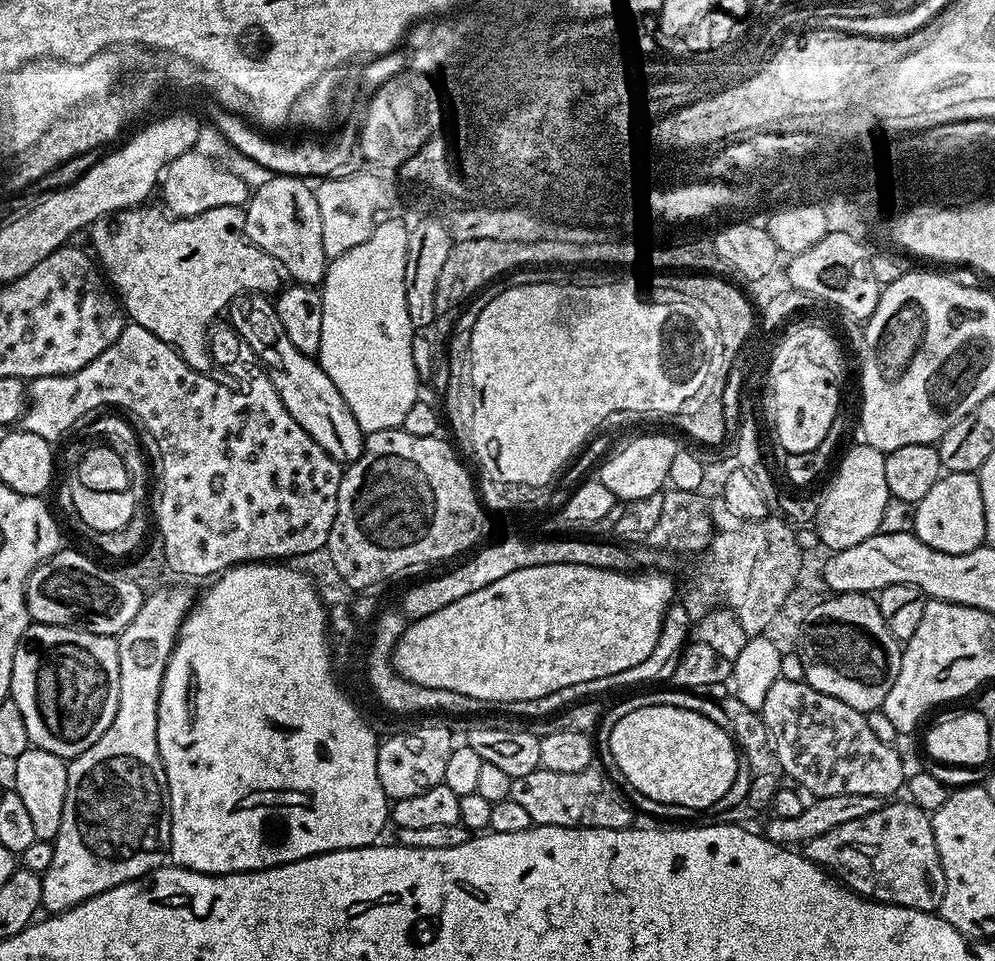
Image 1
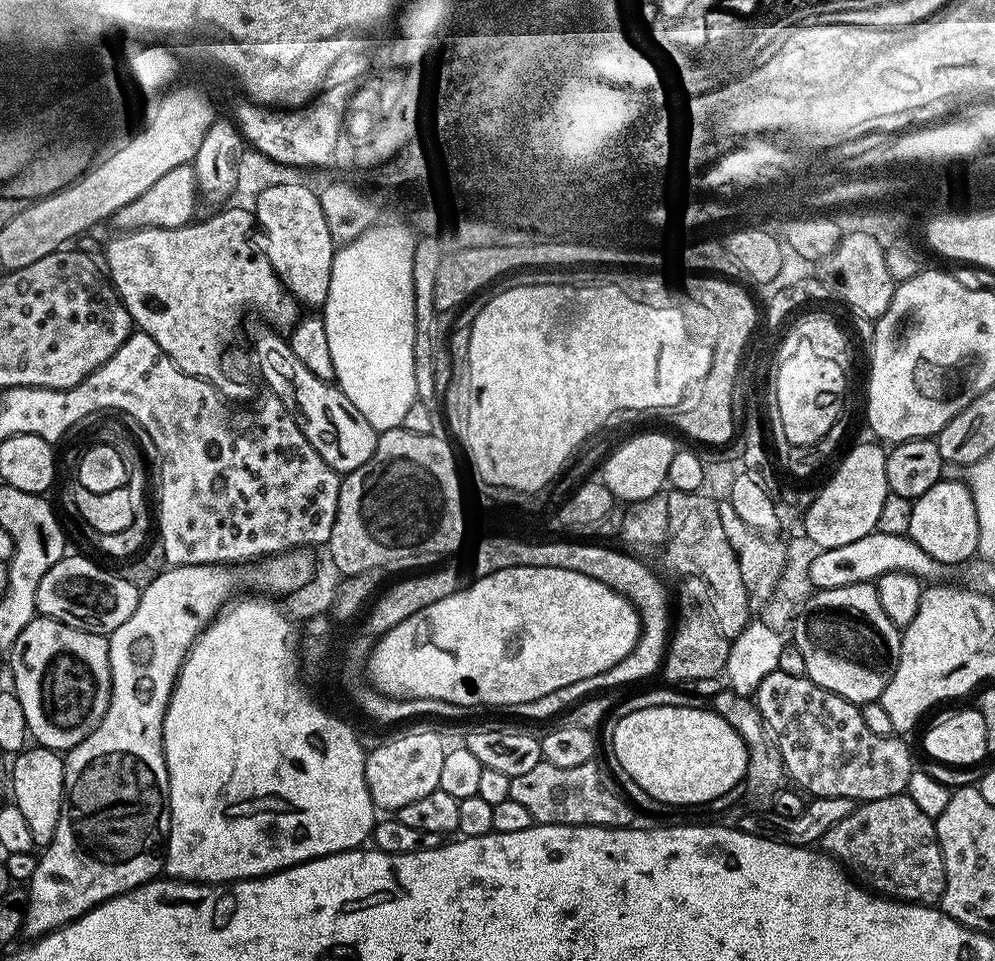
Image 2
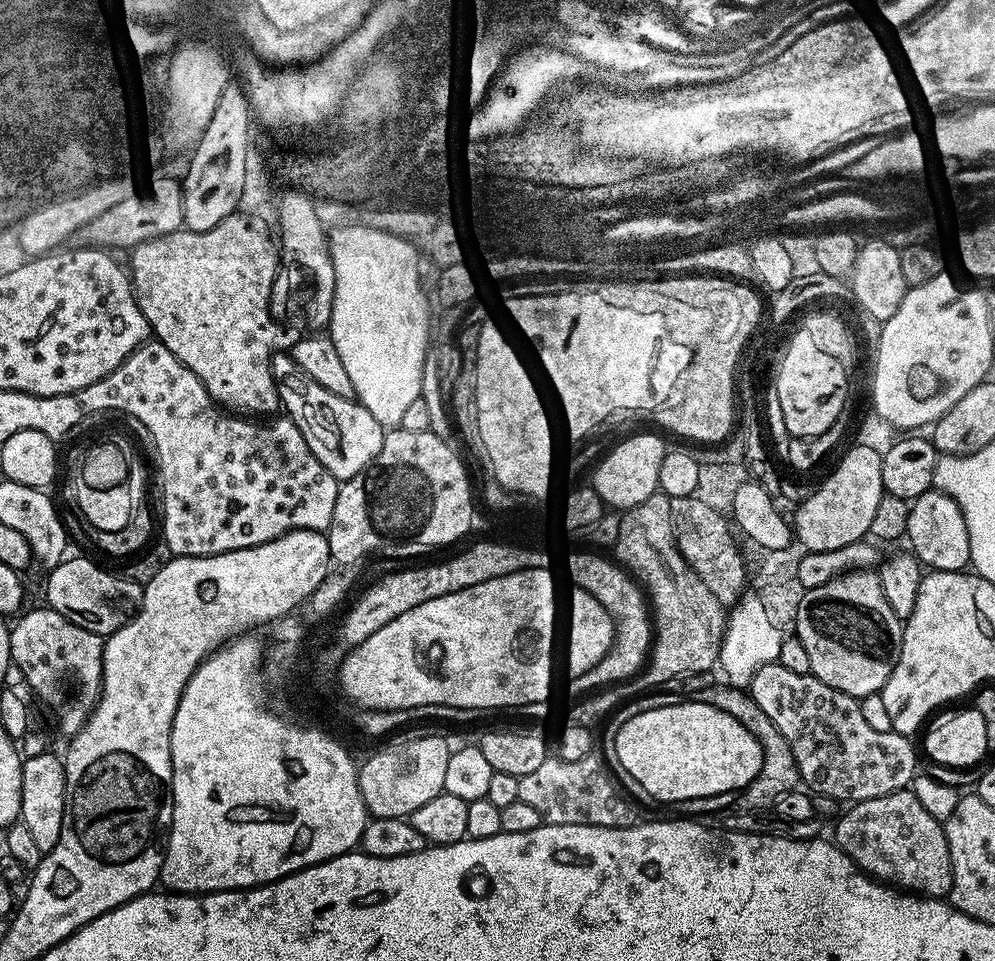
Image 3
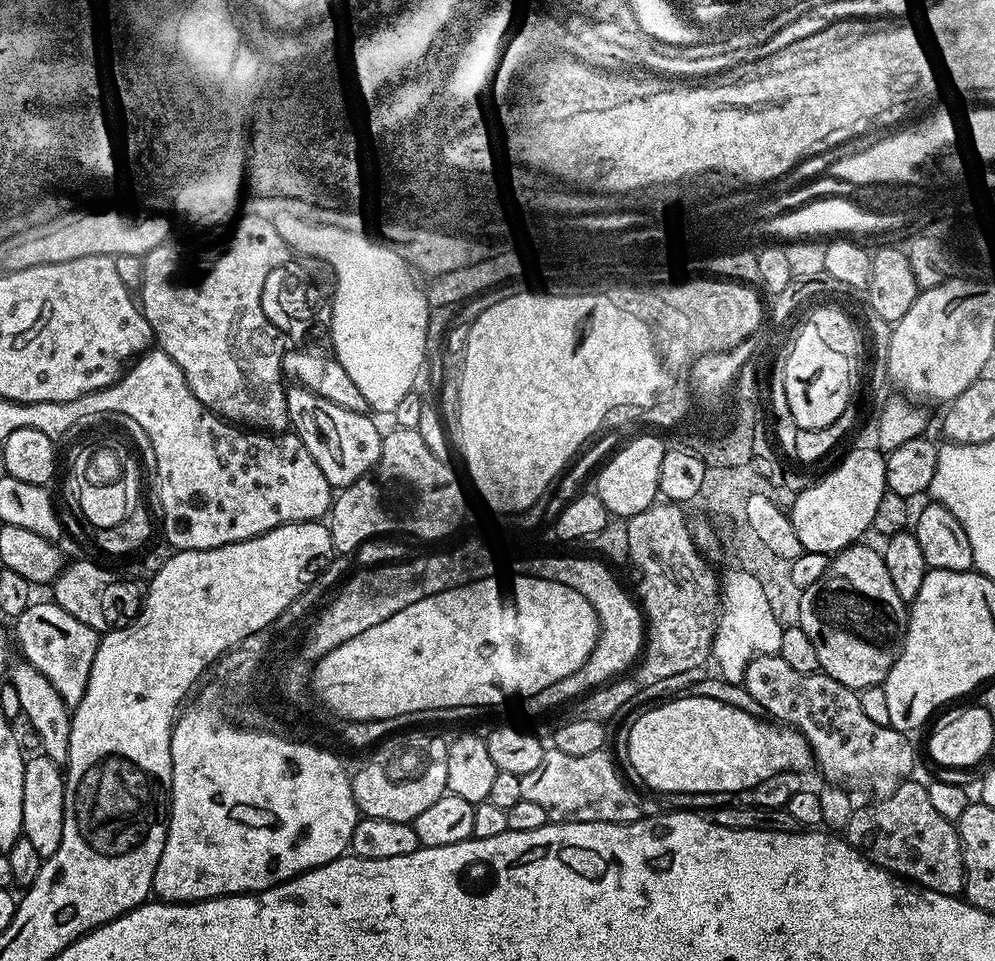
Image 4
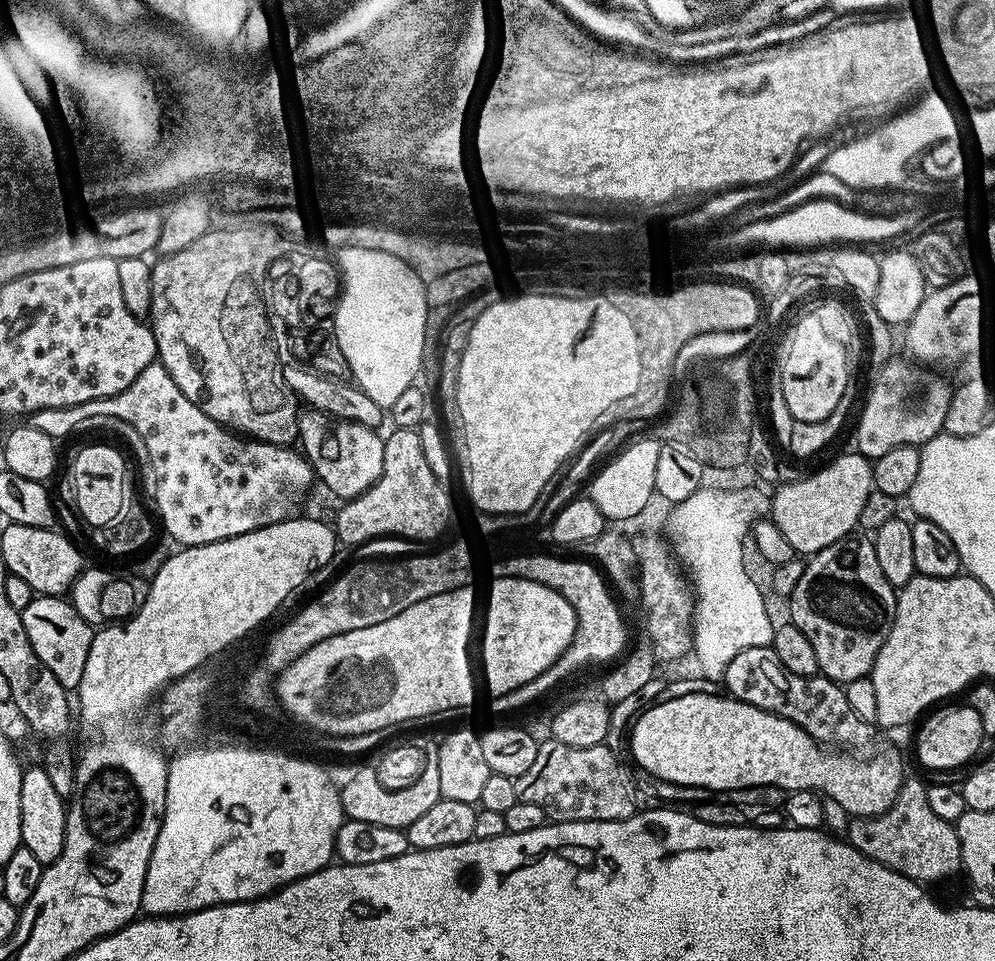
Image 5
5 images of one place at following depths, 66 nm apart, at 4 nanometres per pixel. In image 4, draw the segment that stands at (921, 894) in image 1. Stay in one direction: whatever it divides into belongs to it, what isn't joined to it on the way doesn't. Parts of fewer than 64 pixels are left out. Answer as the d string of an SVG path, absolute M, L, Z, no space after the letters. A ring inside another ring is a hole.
M916 778L903 780L894 791L881 795L873 804L852 812L846 839L869 862L885 868L897 878L929 892L960 896L964 890L964 859L960 853L957 825L934 810L926 787Z

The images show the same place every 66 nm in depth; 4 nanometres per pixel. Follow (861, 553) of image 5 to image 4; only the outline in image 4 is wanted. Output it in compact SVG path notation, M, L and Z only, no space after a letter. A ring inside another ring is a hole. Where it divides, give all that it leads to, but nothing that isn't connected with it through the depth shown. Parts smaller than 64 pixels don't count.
M857 542L851 544L848 548L843 548L842 551L835 553L829 559L825 572L813 585L808 585L802 590L801 606L798 627L806 634L806 638L810 638L810 642L814 646L814 654L818 654L818 662L820 663L820 671L824 672L830 678L834 678L834 682L842 682L842 686L847 688L875 688L883 685L884 679L888 676L889 669L892 668L893 661L896 660L896 653L898 651L898 637L902 632L902 601L894 585L891 582L890 572L883 562L883 558L879 551L871 548L865 542Z

